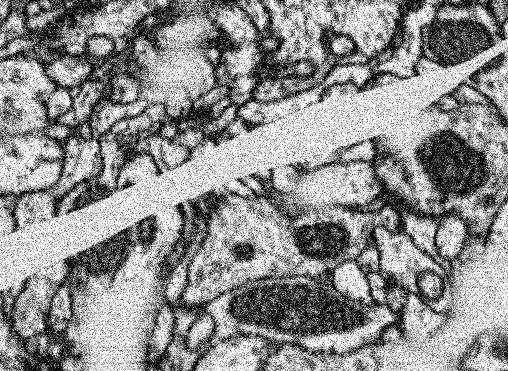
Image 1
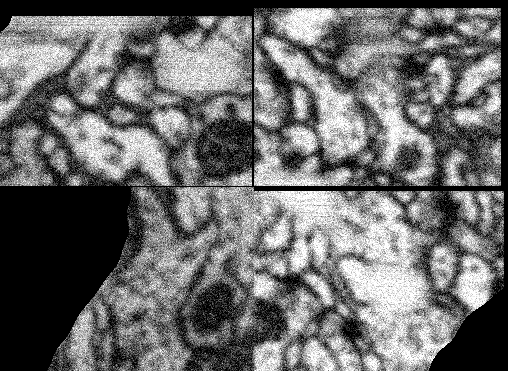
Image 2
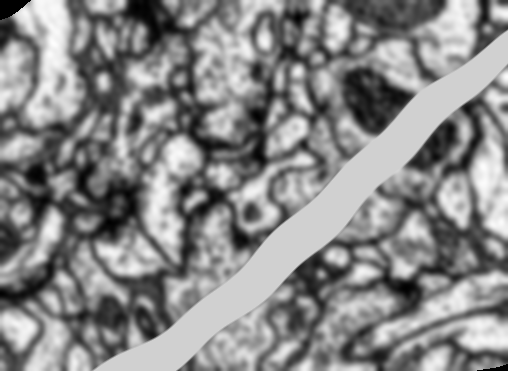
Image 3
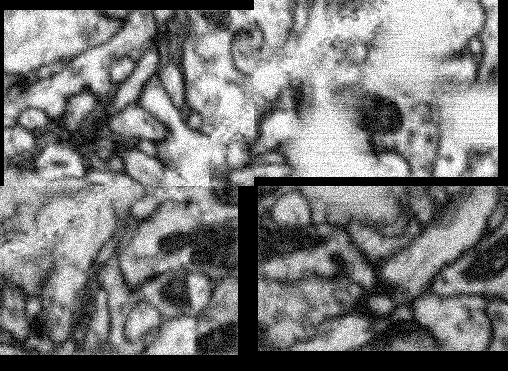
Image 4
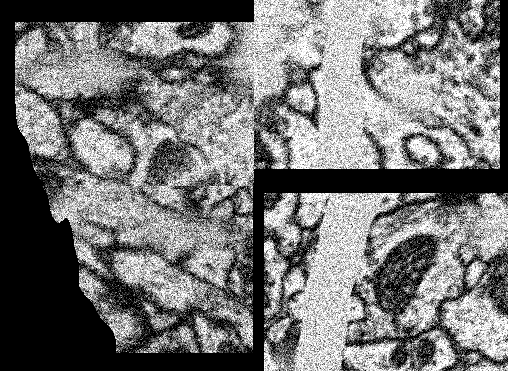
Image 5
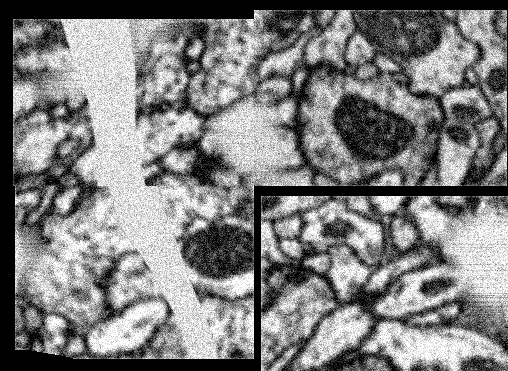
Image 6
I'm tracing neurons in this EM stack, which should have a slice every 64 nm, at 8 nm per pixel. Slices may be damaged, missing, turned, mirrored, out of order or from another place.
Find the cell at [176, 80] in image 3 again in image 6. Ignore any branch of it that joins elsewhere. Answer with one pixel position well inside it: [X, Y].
[195, 48]

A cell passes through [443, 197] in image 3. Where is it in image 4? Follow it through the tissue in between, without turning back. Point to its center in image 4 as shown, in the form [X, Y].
[392, 172]

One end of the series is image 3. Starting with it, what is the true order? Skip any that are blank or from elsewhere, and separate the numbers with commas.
3, 2, 6, 5, 1, 4

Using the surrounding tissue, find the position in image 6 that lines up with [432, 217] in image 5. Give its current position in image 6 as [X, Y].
[323, 104]

